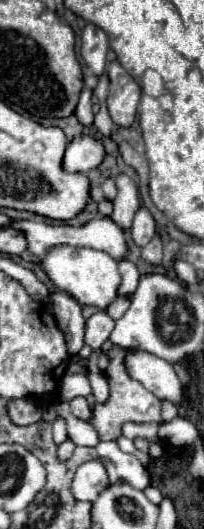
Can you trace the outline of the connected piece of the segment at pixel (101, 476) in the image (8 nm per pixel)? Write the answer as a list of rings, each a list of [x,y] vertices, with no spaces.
[[[91,460],[77,468],[75,478],[71,482],[71,492],[75,500],[93,502],[95,496],[99,496],[103,488],[107,488],[107,484],[109,484],[109,478],[101,460]]]

